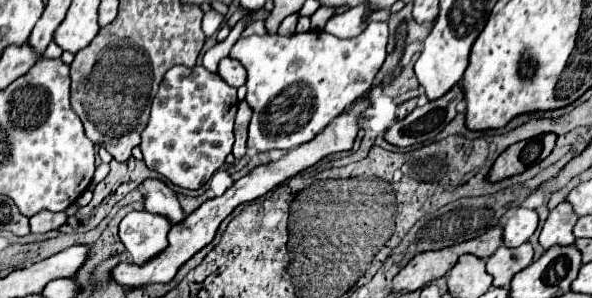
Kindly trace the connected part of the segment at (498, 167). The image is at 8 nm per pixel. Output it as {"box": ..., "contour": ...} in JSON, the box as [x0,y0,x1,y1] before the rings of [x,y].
{"box":[488,142,526,182],"contour":[[[518,142],[518,144],[512,144],[508,150],[504,150],[498,160],[494,162],[492,170],[488,172],[488,180],[490,182],[500,182],[500,180],[506,180],[510,176],[516,176],[524,170],[524,164],[520,162],[520,150],[526,146],[526,142]]]}

